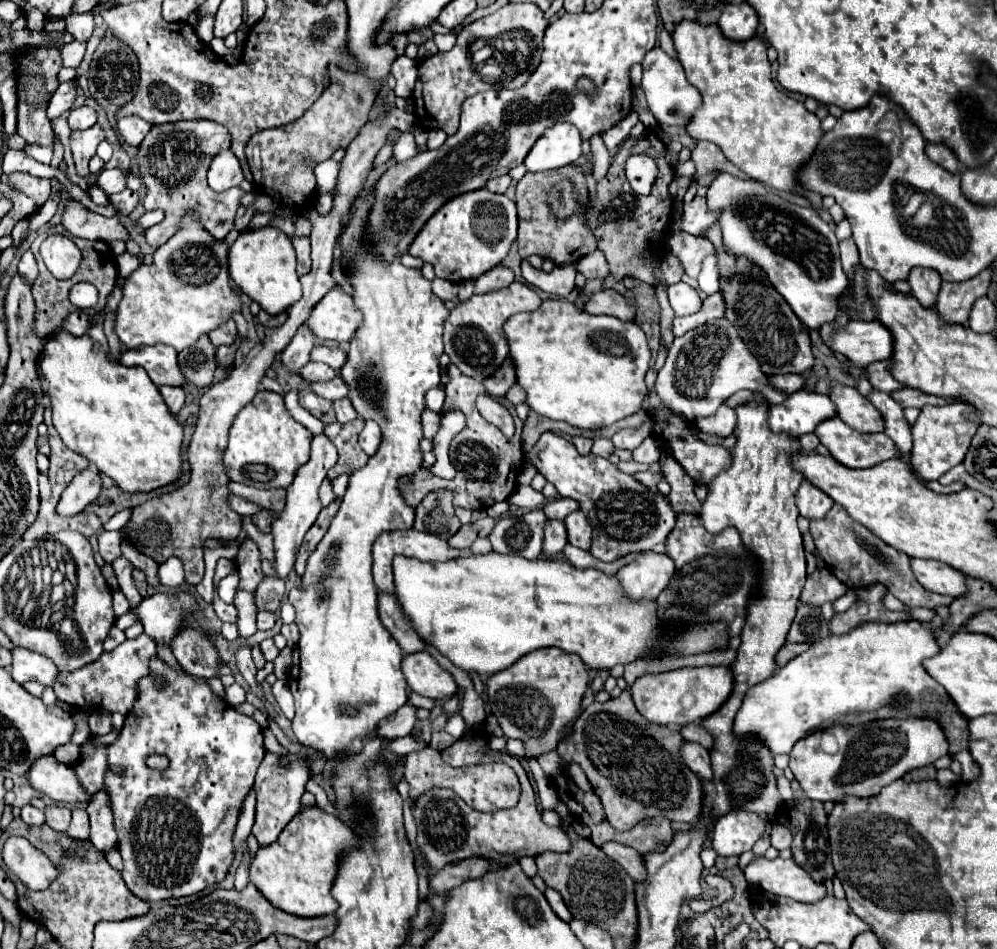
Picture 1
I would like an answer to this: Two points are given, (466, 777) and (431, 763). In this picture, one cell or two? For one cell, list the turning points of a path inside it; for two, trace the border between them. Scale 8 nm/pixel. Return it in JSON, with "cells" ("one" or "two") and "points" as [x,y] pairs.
{"cells":"one","points":[[443,779]]}

